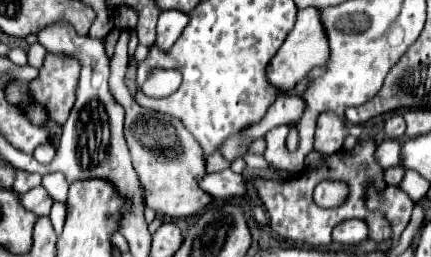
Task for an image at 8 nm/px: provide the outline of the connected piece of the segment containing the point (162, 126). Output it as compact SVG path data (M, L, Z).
M127 30L121 32L119 42L115 44L115 54L111 56L111 78L109 86L115 96L115 100L125 108L125 140L131 152L133 168L139 174L139 182L143 186L143 196L149 208L155 212L161 212L165 218L189 218L205 210L213 198L211 194L203 192L199 186L199 178L203 178L205 170L205 154L199 142L195 142L195 136L179 122L179 118L171 118L163 112L149 110L139 106L131 92L127 90L123 78L127 68L127 42L131 40L131 34Z

